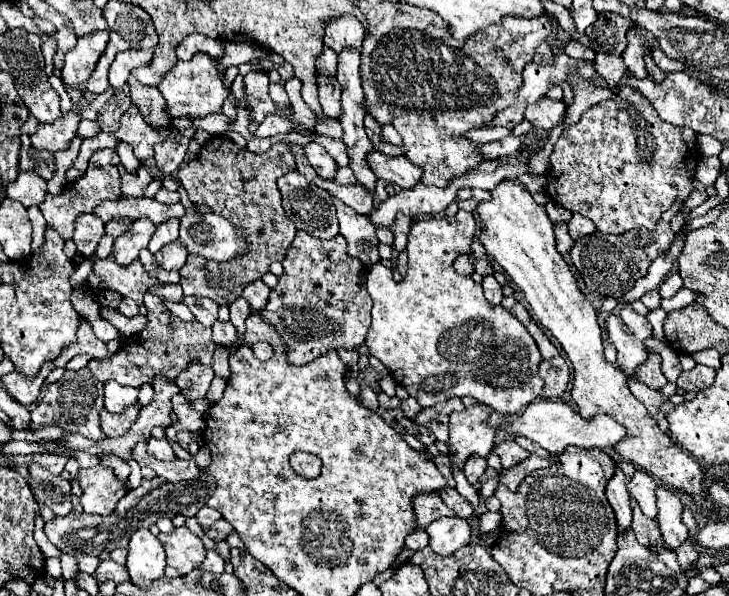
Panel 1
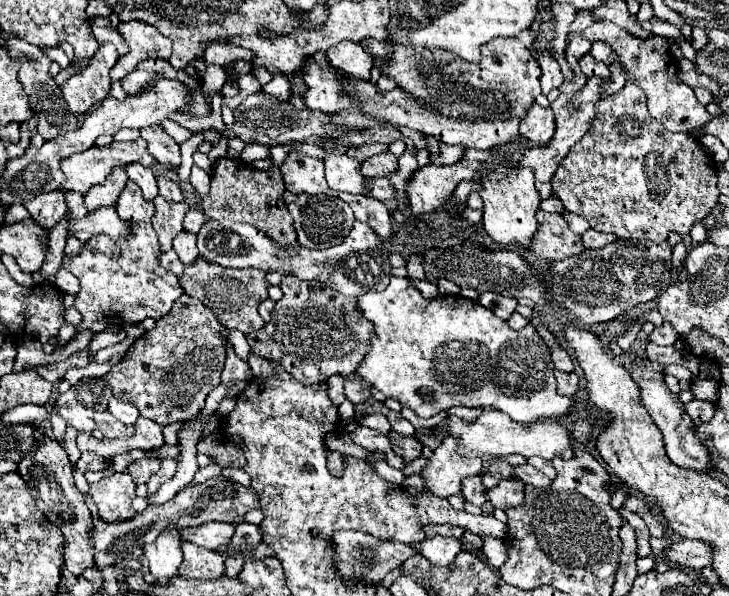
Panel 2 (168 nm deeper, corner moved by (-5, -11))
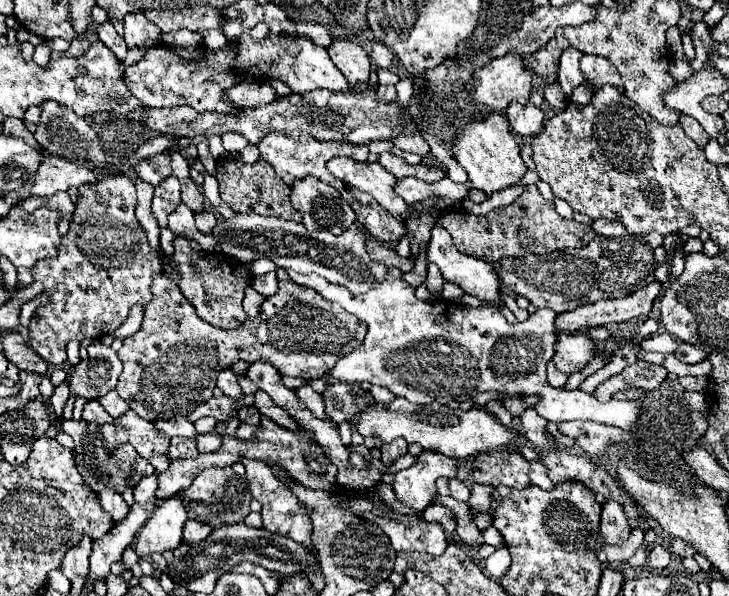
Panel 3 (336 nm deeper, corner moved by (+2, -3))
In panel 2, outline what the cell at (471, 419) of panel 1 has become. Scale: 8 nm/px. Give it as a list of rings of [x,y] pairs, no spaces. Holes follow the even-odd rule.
[[[442,440],[428,464],[420,470],[426,492],[432,492],[440,498],[460,494],[460,480],[482,472],[482,460],[462,458],[456,454],[456,448],[458,440]]]

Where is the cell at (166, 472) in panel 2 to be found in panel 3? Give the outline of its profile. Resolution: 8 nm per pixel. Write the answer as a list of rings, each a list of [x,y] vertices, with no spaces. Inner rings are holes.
[[[171,440],[171,444],[169,444],[169,462],[177,460],[177,458],[189,458],[189,456],[197,456],[197,452],[193,450],[191,440]]]

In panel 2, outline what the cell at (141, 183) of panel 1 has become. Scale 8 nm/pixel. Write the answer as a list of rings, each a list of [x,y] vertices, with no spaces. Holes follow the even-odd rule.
[[[132,180],[126,182],[126,188],[118,196],[116,212],[130,226],[128,238],[112,240],[106,234],[96,234],[76,256],[62,258],[62,266],[80,280],[80,292],[76,294],[74,308],[82,314],[82,320],[72,338],[76,338],[82,330],[92,330],[96,336],[112,326],[121,329],[129,324],[138,324],[144,318],[160,320],[170,312],[176,298],[184,294],[178,278],[158,262],[162,252],[150,222],[154,202],[146,202]]]

